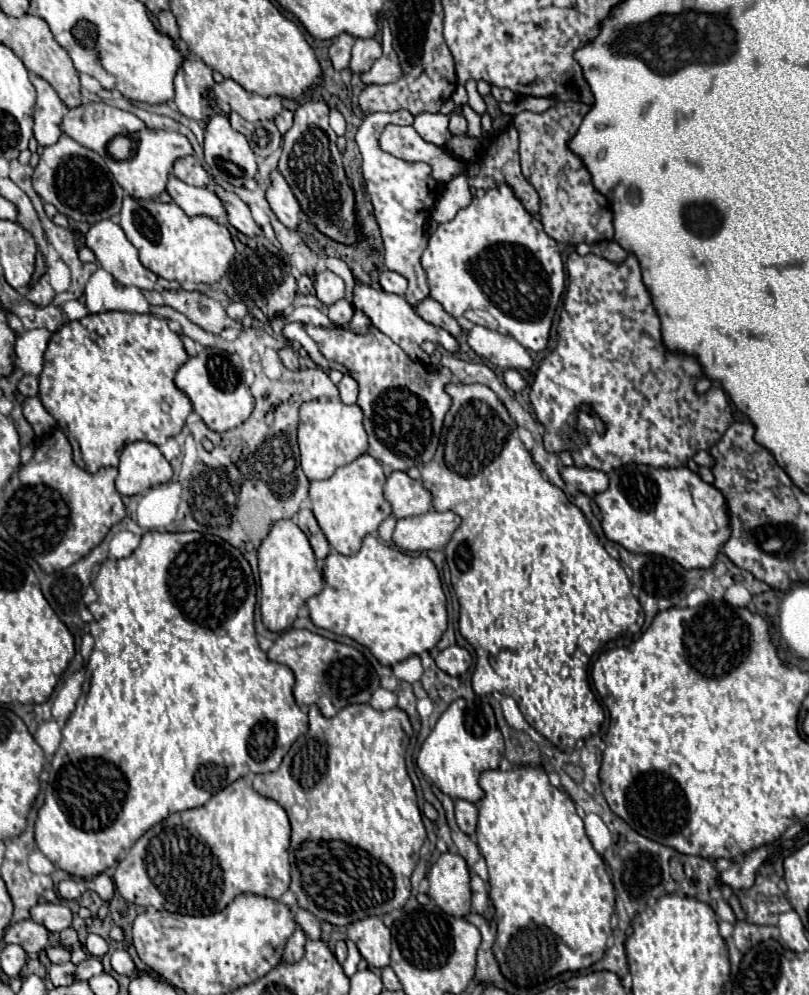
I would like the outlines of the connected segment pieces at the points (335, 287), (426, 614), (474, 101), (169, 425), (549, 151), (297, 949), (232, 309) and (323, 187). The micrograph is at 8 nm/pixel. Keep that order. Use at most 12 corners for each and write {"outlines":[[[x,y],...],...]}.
{"outlines":[[[329,270],[317,272],[315,292],[325,306],[345,298],[345,282]],[[375,536],[331,550],[317,628],[383,666],[435,648],[445,594],[427,556]],[[475,82],[465,84],[469,106],[479,116],[487,112],[483,98],[479,96]],[[151,314],[67,322],[39,398],[95,474],[193,410]],[[589,106],[519,112],[523,176],[557,242],[613,240],[613,210],[569,148]],[[297,928],[287,940],[279,962],[295,964],[307,942]],[[233,302],[226,313],[239,322],[248,314],[242,302]],[[325,100],[295,110],[279,172],[317,230],[357,242]]]}

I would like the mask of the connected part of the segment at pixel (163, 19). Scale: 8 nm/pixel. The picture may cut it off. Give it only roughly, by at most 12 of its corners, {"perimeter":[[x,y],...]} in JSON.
{"perimeter":[[169,10],[157,14],[161,28],[181,46],[177,22]]}

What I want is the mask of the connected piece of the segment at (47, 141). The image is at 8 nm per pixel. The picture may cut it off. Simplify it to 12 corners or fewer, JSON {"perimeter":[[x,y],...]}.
{"perimeter":[[31,74],[37,90],[35,140],[53,146],[67,106],[41,76]]}

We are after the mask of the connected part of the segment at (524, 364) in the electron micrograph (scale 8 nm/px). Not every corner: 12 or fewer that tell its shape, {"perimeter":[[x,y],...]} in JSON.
{"perimeter":[[485,326],[467,332],[469,346],[495,366],[529,370],[533,358],[511,336]]}

